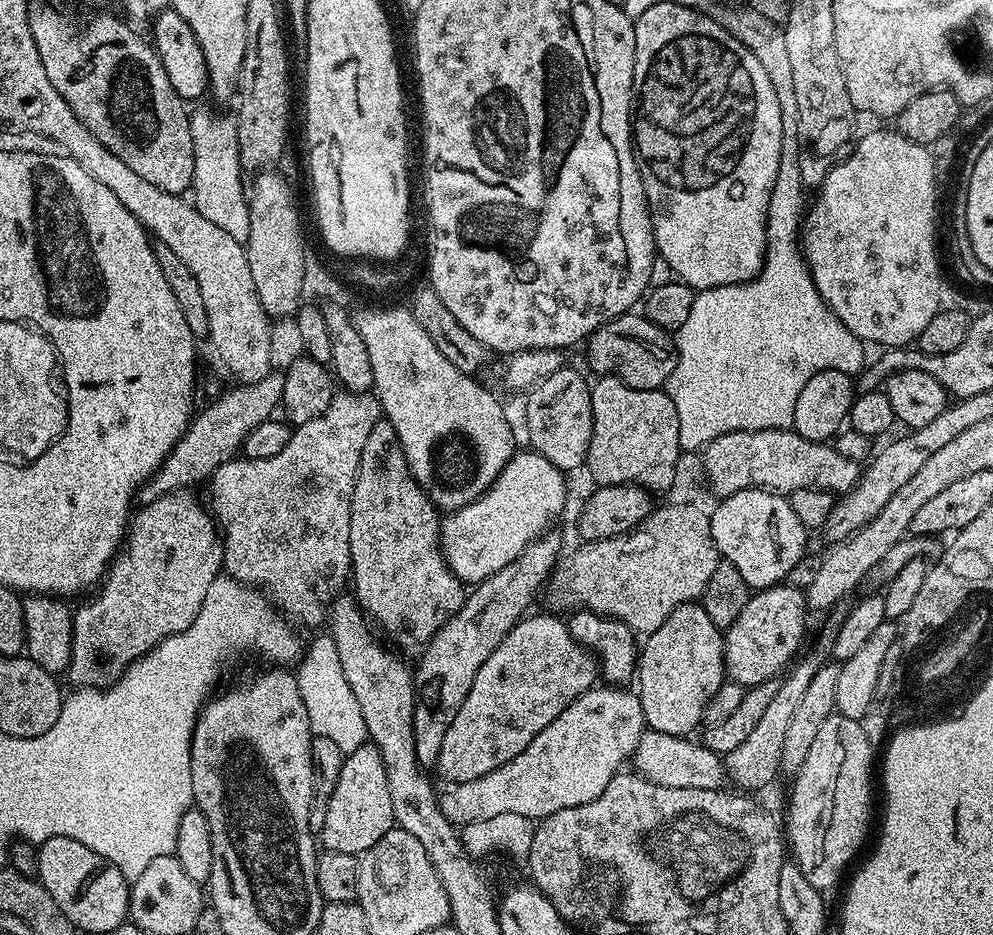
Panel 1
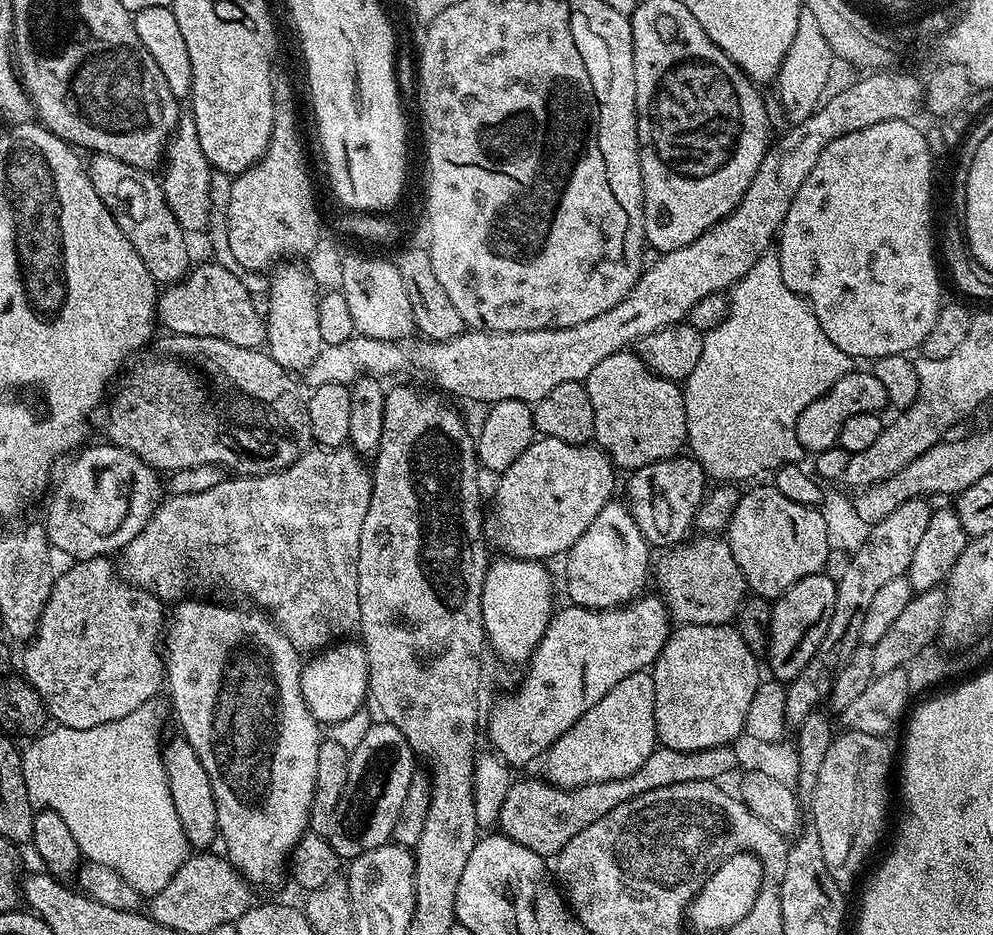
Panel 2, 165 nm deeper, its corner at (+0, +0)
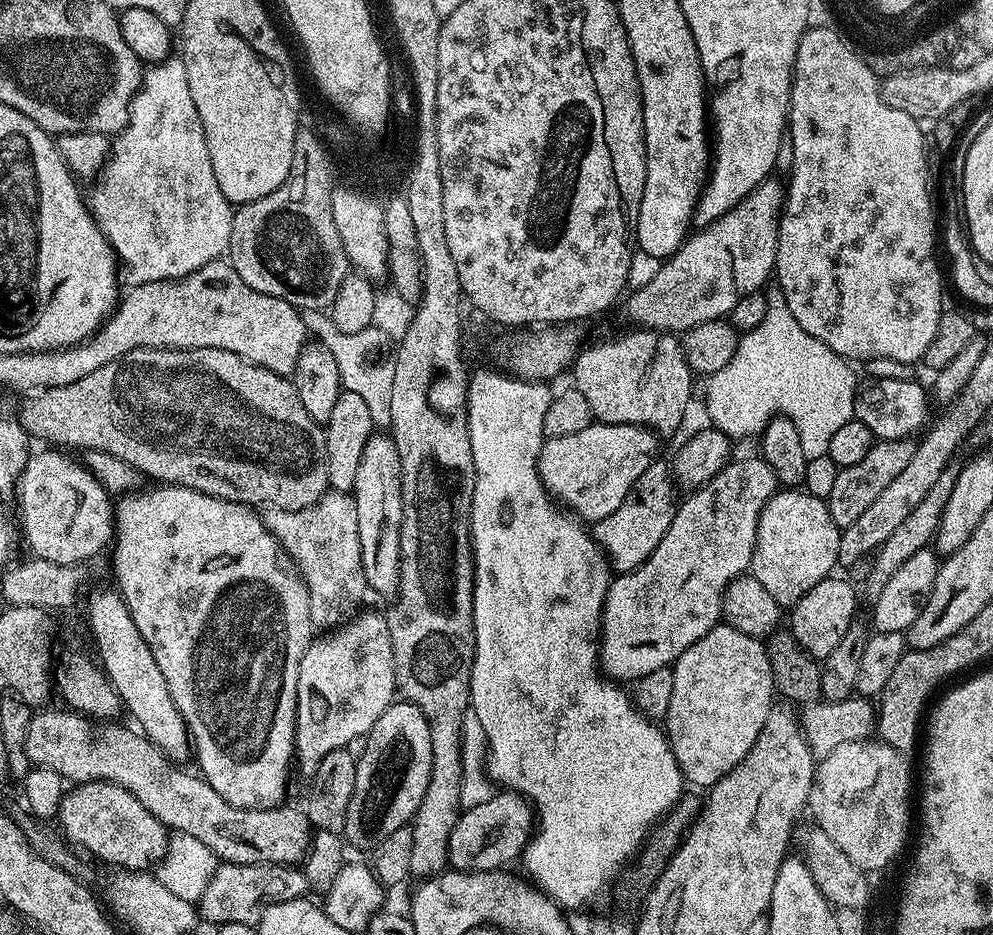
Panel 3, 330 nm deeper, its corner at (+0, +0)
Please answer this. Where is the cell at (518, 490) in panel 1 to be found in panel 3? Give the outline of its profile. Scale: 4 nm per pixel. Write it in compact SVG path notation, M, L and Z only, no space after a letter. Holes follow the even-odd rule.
M593 422L578 434L545 439L540 451L540 480L553 500L581 521L595 522L614 514L630 494L634 482L657 459L657 433L638 424Z

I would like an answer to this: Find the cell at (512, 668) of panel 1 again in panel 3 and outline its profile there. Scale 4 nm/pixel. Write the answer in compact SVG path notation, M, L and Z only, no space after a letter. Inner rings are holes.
M763 458L755 459L733 459L721 472L714 474L710 482L689 491L685 495L688 497L679 501L670 530L666 530L662 542L654 546L650 558L632 572L621 572L613 579L600 619L600 666L611 679L639 682L642 677L654 674L654 670L675 664L682 650L690 650L702 634L721 623L728 584L751 569L760 512L778 491L768 463Z

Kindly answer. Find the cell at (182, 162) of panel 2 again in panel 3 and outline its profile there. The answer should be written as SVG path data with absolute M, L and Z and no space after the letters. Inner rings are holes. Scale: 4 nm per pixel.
M173 54L162 63L151 65L143 73L140 90L128 108L128 124L121 132L117 132L111 141L108 159L105 160L104 167L100 169L92 186L93 188L86 192L88 210L112 246L118 261L119 271L122 273L123 283L124 280L126 282L125 285L181 280L182 277L189 276L194 270L206 266L211 260L221 259L227 253L234 208L224 197L222 190L218 190L218 178L214 178L214 166L210 166L210 150L206 150L206 134L202 130L198 110L194 107L194 98L190 95L190 82L186 78L186 66L179 55Z

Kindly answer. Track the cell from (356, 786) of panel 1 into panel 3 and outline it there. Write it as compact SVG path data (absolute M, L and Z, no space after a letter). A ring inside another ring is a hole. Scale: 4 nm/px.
M393 702L381 717L374 722L373 728L364 736L364 749L356 761L354 794L350 798L350 810L346 810L346 826L342 836L349 845L370 850L382 842L394 830L405 827L415 817L422 798L426 795L426 786L430 786L432 769L432 743L428 720L418 710L418 706L407 702Z

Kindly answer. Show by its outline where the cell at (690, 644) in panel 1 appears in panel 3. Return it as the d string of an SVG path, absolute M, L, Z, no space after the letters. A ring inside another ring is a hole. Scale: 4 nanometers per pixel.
M721 622L702 634L690 650L682 650L671 669L674 687L670 690L670 706L668 713L662 717L662 727L685 781L707 790L727 772L734 770L734 766L750 754L754 742L758 742L766 714L770 714L774 707L772 696L776 692L776 683L772 677L772 663L767 647L757 637L742 634L742 630L734 630L727 622Z

